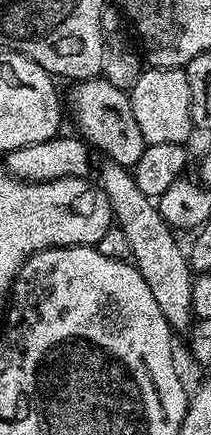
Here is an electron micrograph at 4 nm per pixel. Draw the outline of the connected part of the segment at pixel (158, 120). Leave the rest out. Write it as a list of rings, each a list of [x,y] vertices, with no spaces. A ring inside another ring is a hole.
[[[148,67],[141,70],[138,81],[130,89],[134,121],[142,129],[145,144],[166,145],[167,143],[187,144],[194,135],[190,117],[190,81],[179,67]]]

